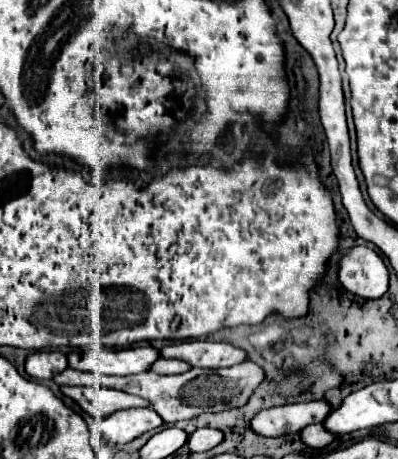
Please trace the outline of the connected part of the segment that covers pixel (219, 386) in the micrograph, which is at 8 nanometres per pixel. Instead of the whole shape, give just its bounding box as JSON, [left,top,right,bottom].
[53,361,265,423]

